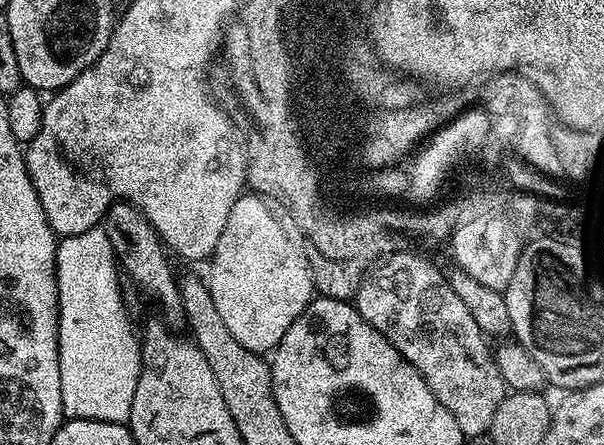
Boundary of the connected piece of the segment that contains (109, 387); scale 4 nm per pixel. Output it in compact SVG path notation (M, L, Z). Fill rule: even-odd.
M103 227L63 237L57 243L56 341L65 417L123 424L130 414L130 402L134 402L134 386L138 386L140 373L140 340L137 333L136 336L132 333L132 324L120 297L119 279L116 253Z

